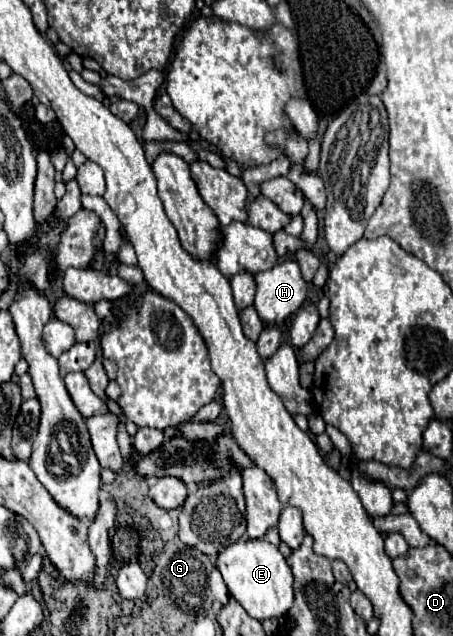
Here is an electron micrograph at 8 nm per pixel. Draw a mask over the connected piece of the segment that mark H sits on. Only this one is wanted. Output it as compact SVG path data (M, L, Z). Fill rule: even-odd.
M285 260L275 268L255 274L255 310L267 326L291 320L307 300L307 284L297 262Z

